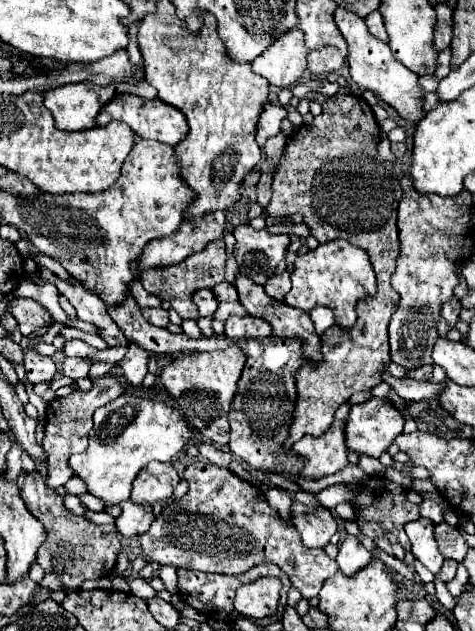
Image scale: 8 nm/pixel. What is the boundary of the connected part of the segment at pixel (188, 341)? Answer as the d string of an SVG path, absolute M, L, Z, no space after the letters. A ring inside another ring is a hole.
M130 290L126 292L124 304L120 304L118 308L116 308L116 306L108 306L108 314L110 314L110 318L116 322L116 326L124 332L124 336L126 336L130 342L136 342L138 346L142 346L142 348L146 348L146 350L150 350L150 352L154 352L154 354L170 354L170 352L174 354L174 352L186 352L186 350L211 352L226 349L232 343L236 343L239 346L242 344L242 341L234 341L225 335L214 334L210 338L205 336L201 338L190 338L190 336L184 334L184 332L182 332L182 334L170 334L166 328L150 326L150 324L142 318L142 314L140 314L140 310L138 310L138 304L136 304L136 300L134 300L134 296L132 296Z

